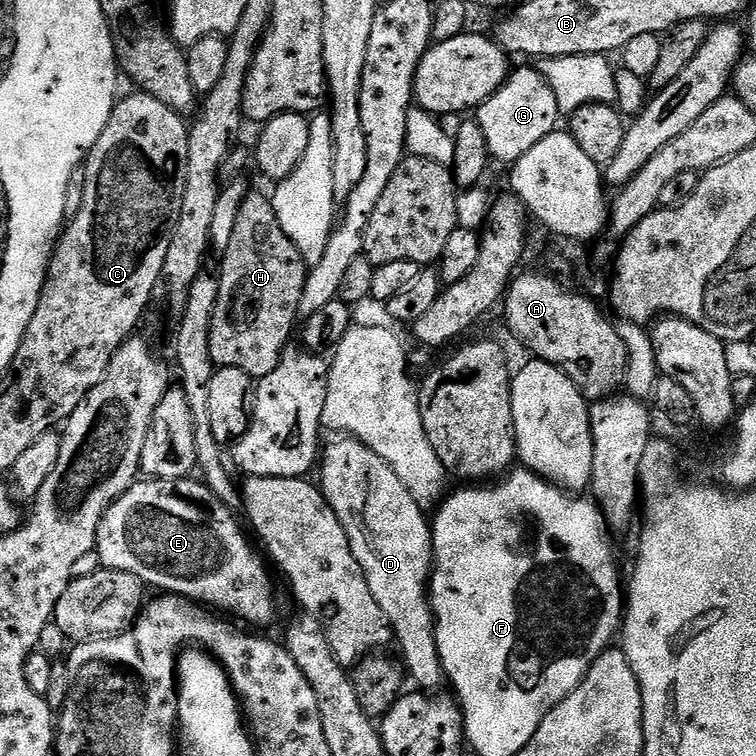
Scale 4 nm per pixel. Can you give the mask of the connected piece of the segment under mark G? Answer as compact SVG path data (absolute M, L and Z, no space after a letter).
M530 66L520 68L517 72L515 69L506 83L486 103L480 105L474 118L482 126L482 134L486 134L489 157L493 161L513 162L533 149L542 138L557 131L556 119L561 119L561 116L554 91L546 78L536 66Z

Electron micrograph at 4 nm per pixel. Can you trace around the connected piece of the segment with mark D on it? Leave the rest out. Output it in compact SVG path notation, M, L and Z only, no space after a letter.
M336 438L332 445L325 447L322 452L322 463L319 465L320 480L319 487L322 489L328 504L334 510L334 514L338 514L338 522L342 522L342 526L346 530L346 538L350 542L350 550L354 550L354 558L358 558L358 566L362 566L362 570L366 574L366 582L370 586L370 594L374 594L374 602L378 602L378 606L382 606L382 614L388 620L388 627L392 629L392 635L395 643L400 643L399 659L404 665L404 671L407 679L412 680L417 689L429 690L428 688L436 688L441 683L445 683L446 677L444 667L440 665L440 655L438 654L438 646L436 645L436 630L434 627L434 617L432 614L432 604L428 601L428 586L430 577L434 571L434 557L432 554L432 526L429 517L426 515L425 509L418 506L418 502L410 494L410 490L406 490L406 486L402 486L402 478L398 478L398 474L394 474L394 470L390 470L390 466L382 458L378 458L378 454L374 454L374 450L370 450L370 446L363 444L361 440L355 438Z

